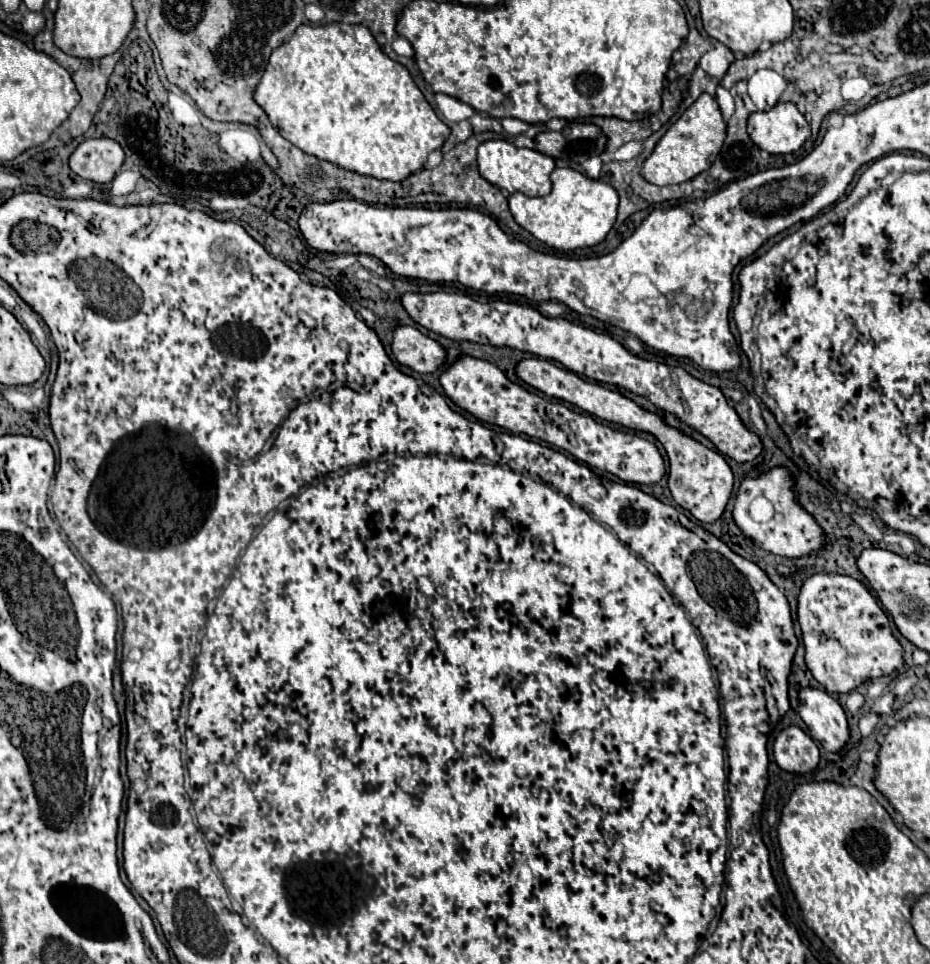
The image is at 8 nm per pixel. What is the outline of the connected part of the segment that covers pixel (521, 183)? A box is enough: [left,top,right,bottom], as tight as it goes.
[477,140,555,196]

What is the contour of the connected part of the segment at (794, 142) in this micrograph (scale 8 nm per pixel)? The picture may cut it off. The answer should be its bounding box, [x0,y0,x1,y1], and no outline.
[747,102,811,154]

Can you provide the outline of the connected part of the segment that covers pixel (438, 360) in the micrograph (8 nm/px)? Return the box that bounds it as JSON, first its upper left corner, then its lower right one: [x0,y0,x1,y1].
[391,326,447,374]

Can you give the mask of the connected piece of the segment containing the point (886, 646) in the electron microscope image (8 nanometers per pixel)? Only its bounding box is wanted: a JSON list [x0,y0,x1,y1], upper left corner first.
[797,574,903,694]

